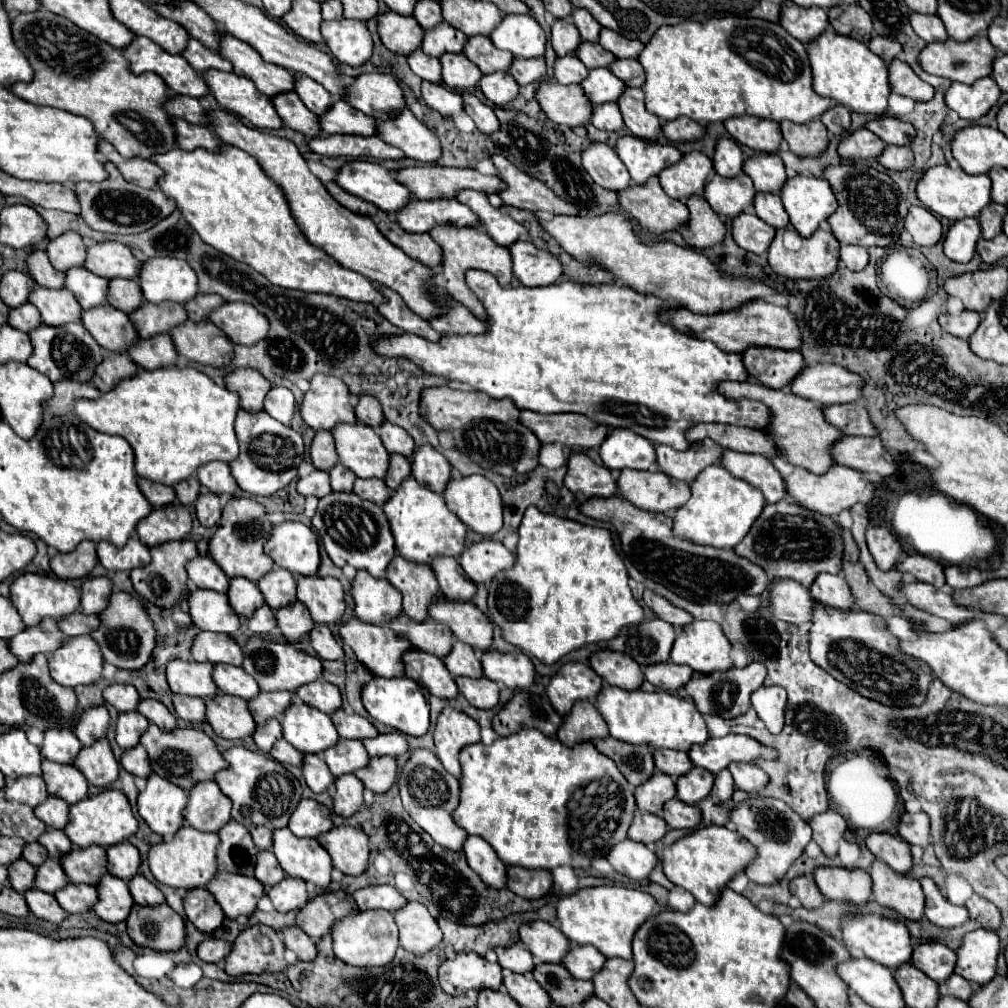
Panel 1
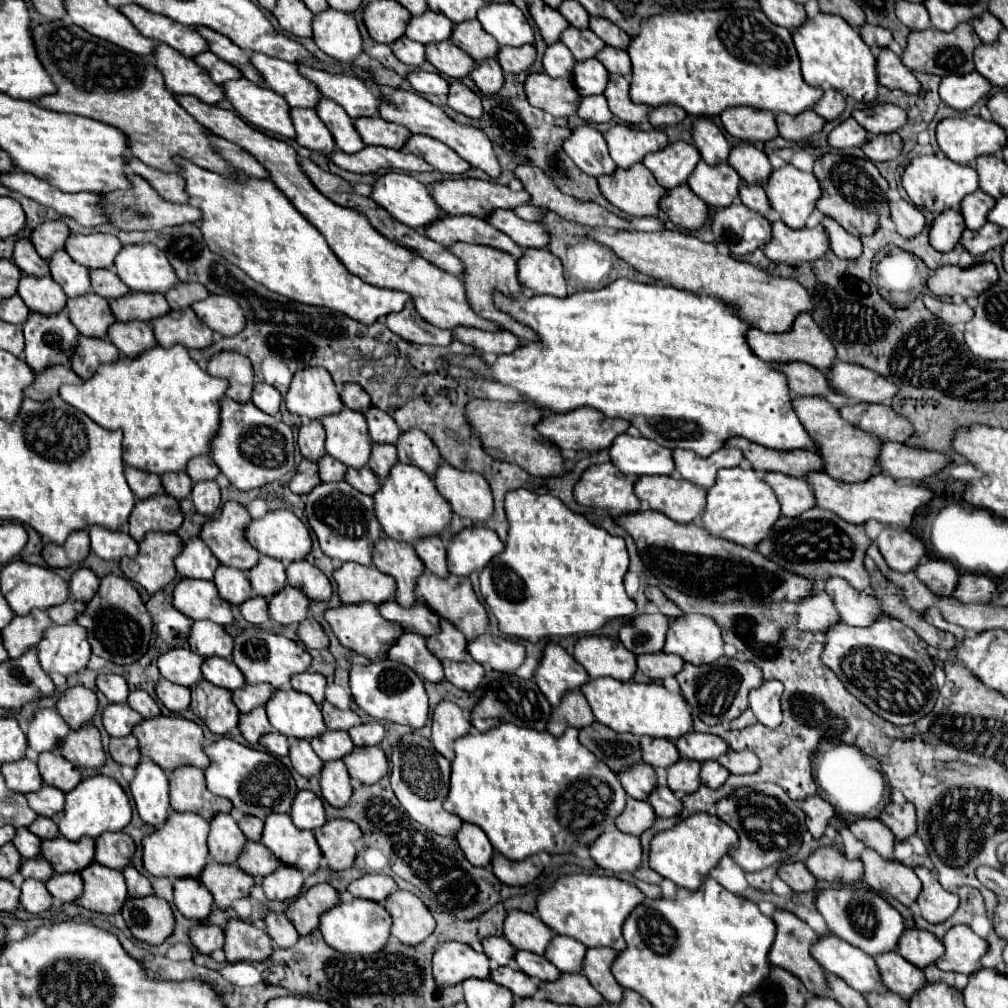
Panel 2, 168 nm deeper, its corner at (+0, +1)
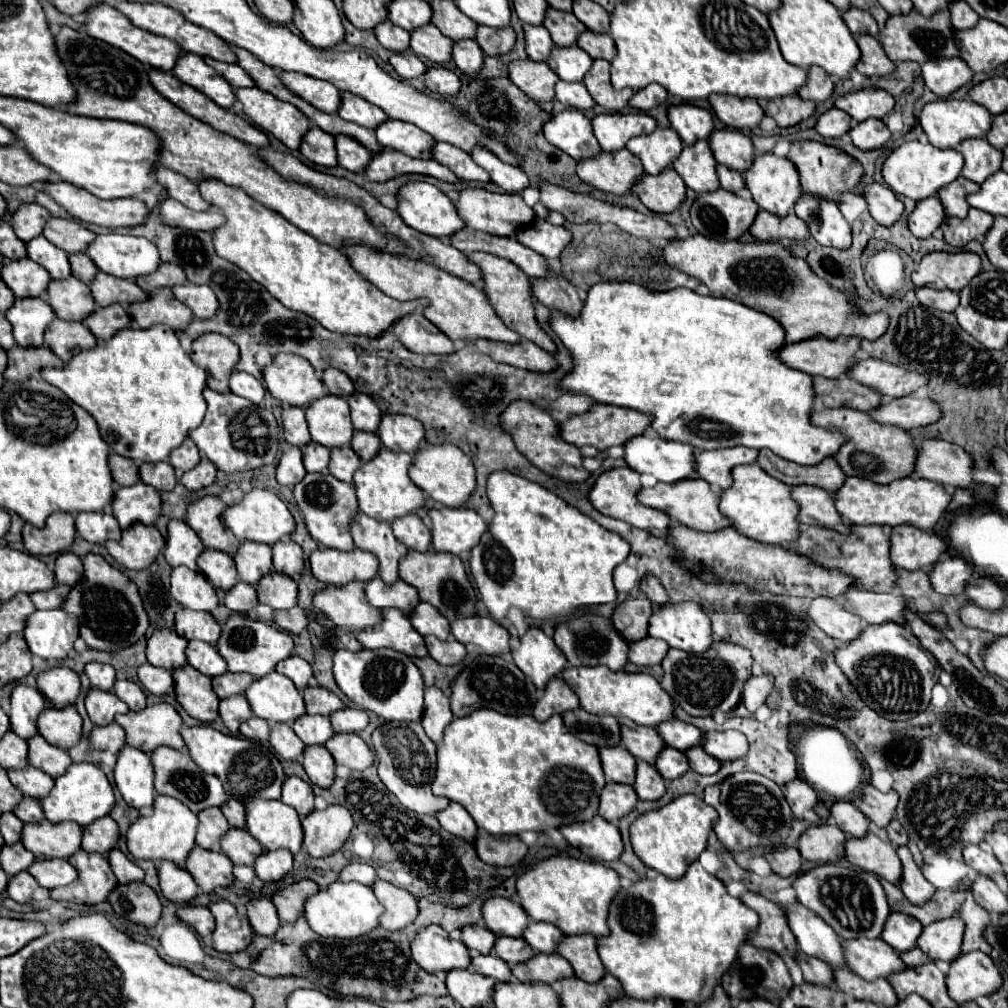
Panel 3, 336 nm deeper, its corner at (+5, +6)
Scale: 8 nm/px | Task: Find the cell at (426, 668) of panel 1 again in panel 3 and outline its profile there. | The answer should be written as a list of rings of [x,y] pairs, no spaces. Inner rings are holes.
[[[385,607],[383,621],[377,627],[367,627],[357,635],[357,641],[367,649],[379,649],[389,647],[395,651],[401,651],[409,657],[425,657],[425,641],[423,635],[419,635],[413,625],[409,623],[409,617],[403,611],[397,611],[393,607]]]

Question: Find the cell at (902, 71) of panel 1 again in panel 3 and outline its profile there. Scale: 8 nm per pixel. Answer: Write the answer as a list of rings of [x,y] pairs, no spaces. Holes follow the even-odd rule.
[[[863,33],[855,41],[861,49],[861,59],[855,65],[855,69],[861,75],[865,75],[865,77],[883,77],[883,75],[889,75],[889,71],[893,71],[893,63],[889,61],[885,51],[881,49],[881,43],[875,37]]]

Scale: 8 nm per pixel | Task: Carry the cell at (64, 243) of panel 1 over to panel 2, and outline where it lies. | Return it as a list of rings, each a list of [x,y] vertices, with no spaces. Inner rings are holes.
[[[50,220],[50,222],[42,222],[38,228],[34,228],[30,240],[34,242],[36,252],[44,260],[50,260],[54,256],[54,252],[64,250],[68,236],[70,236],[70,228],[64,222]]]

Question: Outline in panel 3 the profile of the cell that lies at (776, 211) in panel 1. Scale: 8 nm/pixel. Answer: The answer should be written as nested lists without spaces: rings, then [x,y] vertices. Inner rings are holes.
[[[717,165],[717,177],[719,177],[719,185],[731,193],[739,193],[741,189],[745,189],[745,183],[739,171],[733,171],[725,165]]]

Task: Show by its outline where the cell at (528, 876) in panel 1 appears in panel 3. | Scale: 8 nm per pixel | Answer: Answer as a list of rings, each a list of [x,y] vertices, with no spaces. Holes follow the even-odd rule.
[[[487,831],[477,833],[473,847],[481,861],[493,863],[499,867],[511,867],[517,861],[521,861],[527,853],[527,845],[517,835],[495,837],[495,835],[489,835]]]

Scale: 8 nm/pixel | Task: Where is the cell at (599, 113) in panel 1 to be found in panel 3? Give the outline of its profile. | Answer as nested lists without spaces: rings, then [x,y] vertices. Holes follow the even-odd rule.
[[[559,81],[555,85],[555,97],[559,97],[559,101],[565,107],[571,109],[591,109],[595,105],[593,97],[589,95],[589,91],[585,89],[583,83],[567,83],[567,81]]]

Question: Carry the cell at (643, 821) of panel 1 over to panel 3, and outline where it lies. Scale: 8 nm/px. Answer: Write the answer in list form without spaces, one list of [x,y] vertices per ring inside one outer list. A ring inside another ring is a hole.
[[[607,783],[601,791],[599,797],[599,815],[605,821],[615,823],[623,815],[627,815],[637,803],[637,795],[631,785],[621,785],[621,783]]]

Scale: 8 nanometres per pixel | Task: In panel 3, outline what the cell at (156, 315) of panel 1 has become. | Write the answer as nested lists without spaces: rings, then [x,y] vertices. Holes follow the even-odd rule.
[[[97,271],[93,283],[89,283],[89,289],[99,307],[107,307],[109,303],[121,303],[123,307],[127,307],[129,303],[147,299],[147,293],[133,281],[113,277],[103,271]]]

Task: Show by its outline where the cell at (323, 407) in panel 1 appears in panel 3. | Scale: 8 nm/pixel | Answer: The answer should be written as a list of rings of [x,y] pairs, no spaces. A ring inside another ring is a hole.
[[[275,353],[273,361],[261,373],[271,395],[283,405],[307,407],[309,401],[327,393],[313,365],[293,353]]]

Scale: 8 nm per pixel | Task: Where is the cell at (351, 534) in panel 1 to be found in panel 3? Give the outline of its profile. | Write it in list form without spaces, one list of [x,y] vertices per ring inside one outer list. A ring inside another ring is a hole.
[[[307,473],[293,487],[293,497],[297,501],[299,511],[303,513],[311,537],[319,545],[339,551],[351,551],[355,547],[349,535],[349,519],[353,513],[357,513],[357,497],[351,483],[341,483],[339,479],[333,479],[333,475],[329,473]]]

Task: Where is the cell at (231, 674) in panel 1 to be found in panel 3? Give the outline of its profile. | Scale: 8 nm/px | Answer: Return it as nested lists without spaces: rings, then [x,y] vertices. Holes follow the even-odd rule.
[[[189,641],[185,655],[189,665],[193,665],[203,675],[215,677],[227,671],[225,659],[221,659],[221,655],[217,655],[217,649],[205,641]]]

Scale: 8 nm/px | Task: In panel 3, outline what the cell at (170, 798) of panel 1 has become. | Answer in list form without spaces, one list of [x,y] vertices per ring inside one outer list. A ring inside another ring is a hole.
[[[123,745],[117,755],[115,785],[127,805],[135,809],[151,807],[155,799],[151,757],[129,745]]]

